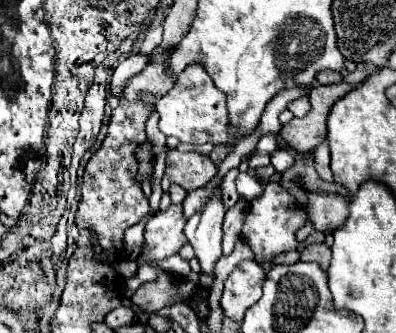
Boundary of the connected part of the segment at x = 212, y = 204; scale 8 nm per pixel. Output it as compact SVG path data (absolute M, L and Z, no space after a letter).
M221 197L209 201L199 213L195 213L185 225L185 237L195 249L201 273L215 281L215 263L223 257L221 249L221 227L223 227L225 207Z

